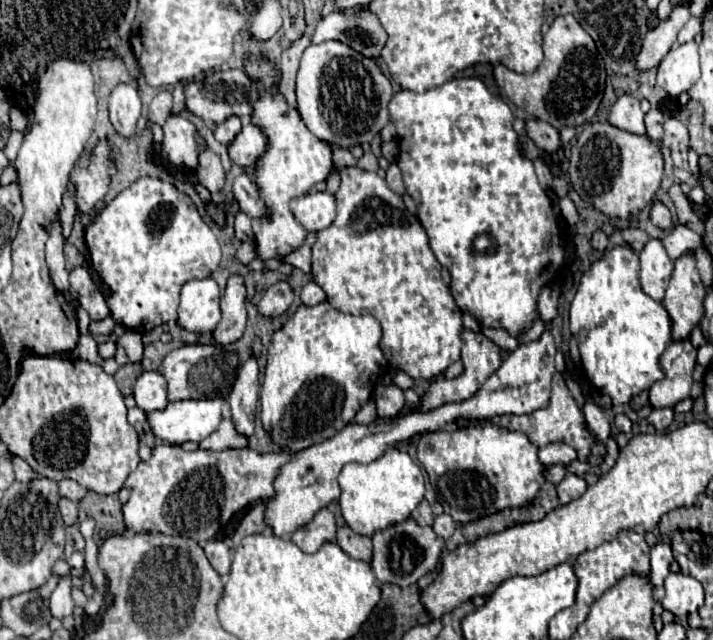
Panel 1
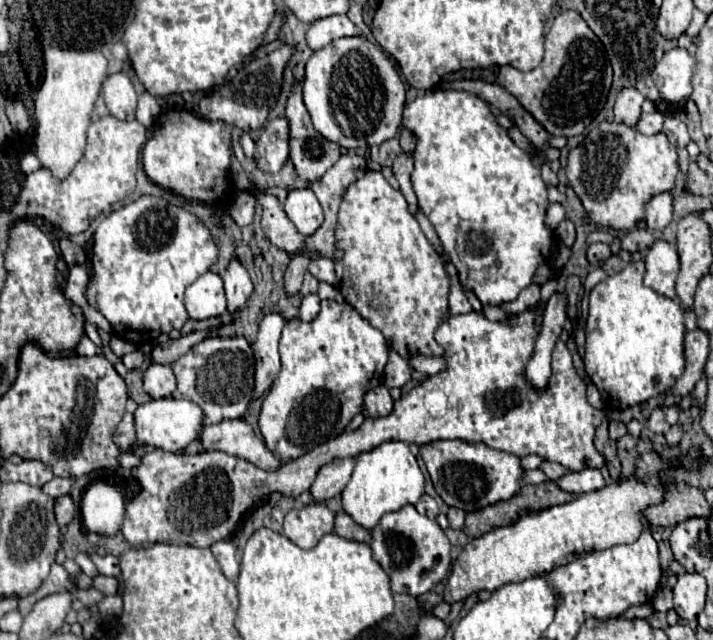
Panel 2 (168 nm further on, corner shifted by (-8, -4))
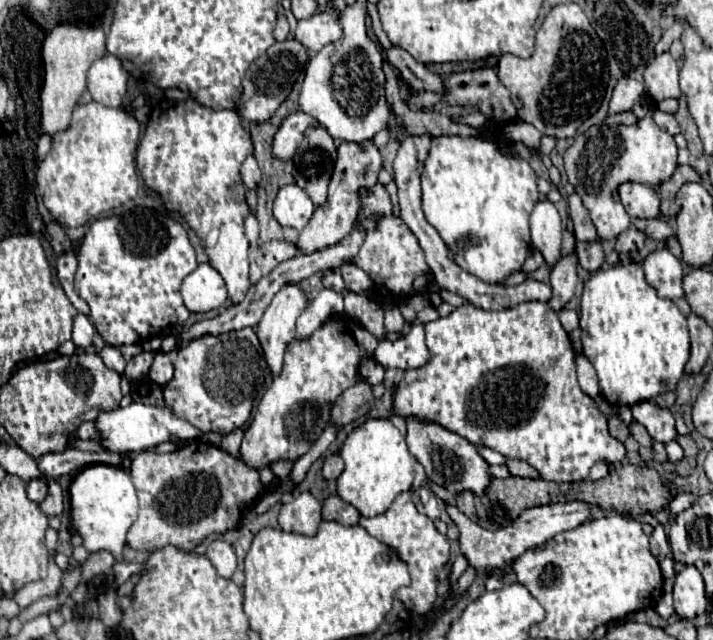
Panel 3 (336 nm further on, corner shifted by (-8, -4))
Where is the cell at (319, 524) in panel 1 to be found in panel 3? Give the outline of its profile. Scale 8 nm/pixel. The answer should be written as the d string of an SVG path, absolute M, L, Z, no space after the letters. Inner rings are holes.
M302 492L282 504L278 522L284 532L312 536L322 522L322 502L310 492Z

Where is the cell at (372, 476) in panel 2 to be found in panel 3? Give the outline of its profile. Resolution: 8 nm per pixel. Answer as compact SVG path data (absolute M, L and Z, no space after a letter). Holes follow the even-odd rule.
M368 418L364 424L354 428L344 440L340 456L344 458L346 468L336 480L338 496L356 506L356 510L366 518L384 514L400 492L408 492L412 488L416 458L410 454L404 436L388 418Z

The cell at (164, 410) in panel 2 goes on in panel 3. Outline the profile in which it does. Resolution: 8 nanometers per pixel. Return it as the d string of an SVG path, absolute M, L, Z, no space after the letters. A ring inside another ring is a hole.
M132 402L126 408L118 408L112 412L100 412L98 420L96 420L98 432L104 436L102 444L118 454L126 454L126 452L142 452L148 448L156 448L162 442L168 442L174 438L198 438L202 432L198 428L194 428L190 422L178 418L168 406L148 406L148 404L136 404Z

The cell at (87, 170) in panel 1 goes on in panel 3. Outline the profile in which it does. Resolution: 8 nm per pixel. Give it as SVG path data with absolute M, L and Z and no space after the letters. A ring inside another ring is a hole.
M98 102L76 106L70 128L58 132L52 138L52 148L36 170L35 181L37 186L41 186L41 190L44 190L42 200L44 206L50 210L52 218L64 228L78 228L84 226L90 218L96 218L98 214L118 208L124 202L132 200L138 192L138 172L136 172L138 140L140 140L140 124L128 112L106 108L100 106Z

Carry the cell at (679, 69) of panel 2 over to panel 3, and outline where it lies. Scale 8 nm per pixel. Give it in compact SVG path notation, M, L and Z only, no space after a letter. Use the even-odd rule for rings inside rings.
M670 52L658 54L644 70L644 82L650 96L660 102L666 98L680 98L682 90L678 84L678 62Z

